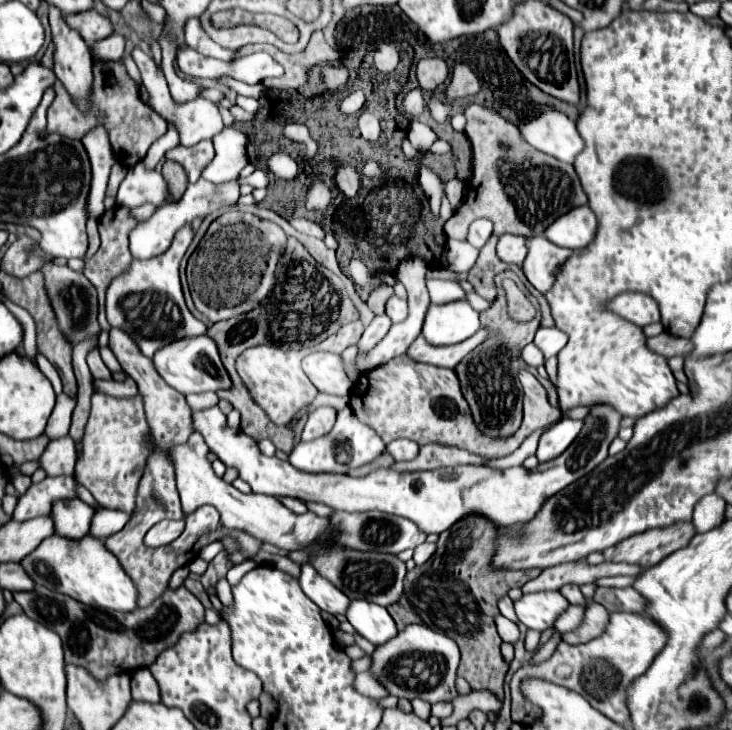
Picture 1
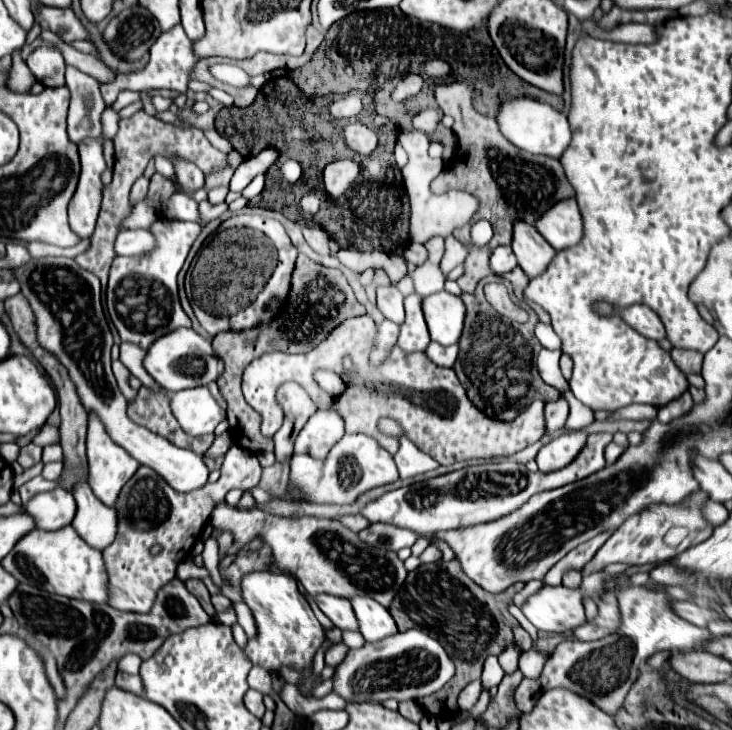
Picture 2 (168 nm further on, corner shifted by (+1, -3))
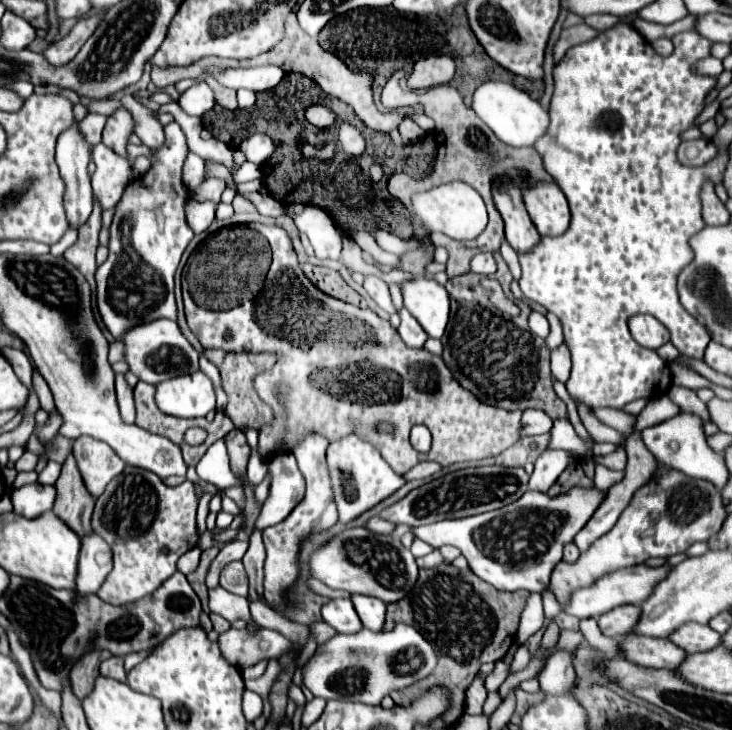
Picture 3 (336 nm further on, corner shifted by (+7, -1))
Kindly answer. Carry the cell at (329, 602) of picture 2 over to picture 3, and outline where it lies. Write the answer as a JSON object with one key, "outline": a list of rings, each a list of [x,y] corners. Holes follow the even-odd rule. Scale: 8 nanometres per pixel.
{"outline":[[[333,599],[323,605],[321,613],[323,621],[329,623],[337,633],[357,633],[363,629],[363,623],[359,621],[351,599]]]}

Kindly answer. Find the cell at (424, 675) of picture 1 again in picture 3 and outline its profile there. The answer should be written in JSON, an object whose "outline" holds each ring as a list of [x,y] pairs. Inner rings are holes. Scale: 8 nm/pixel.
{"outline":[[[399,623],[391,631],[361,629],[353,635],[335,635],[321,643],[313,657],[301,667],[305,687],[325,701],[359,701],[379,705],[385,695],[395,689],[405,689],[427,677],[437,665],[433,647],[411,625]]]}

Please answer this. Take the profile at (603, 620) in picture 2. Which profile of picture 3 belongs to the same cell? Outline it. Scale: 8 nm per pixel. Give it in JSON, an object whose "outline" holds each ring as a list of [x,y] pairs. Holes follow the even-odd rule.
{"outline":[[[621,605],[599,617],[599,629],[607,637],[621,637],[637,625],[637,617],[641,617],[641,609],[637,605]]]}

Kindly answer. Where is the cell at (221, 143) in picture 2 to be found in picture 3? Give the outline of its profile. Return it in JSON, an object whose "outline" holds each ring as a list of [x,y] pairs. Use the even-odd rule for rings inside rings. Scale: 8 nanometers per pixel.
{"outline":[[[199,83],[181,93],[177,103],[183,111],[187,111],[187,115],[201,116],[215,105],[215,97],[207,83]]]}

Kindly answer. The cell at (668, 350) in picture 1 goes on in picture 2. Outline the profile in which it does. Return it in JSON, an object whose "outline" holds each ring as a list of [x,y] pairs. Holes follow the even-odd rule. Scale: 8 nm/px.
{"outline":[[[671,349],[671,359],[679,365],[679,369],[683,373],[699,373],[701,363],[703,363],[703,355],[697,351],[689,351],[689,349]]]}

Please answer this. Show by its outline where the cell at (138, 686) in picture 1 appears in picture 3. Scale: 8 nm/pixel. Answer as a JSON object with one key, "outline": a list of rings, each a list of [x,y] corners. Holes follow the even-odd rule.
{"outline":[[[109,657],[107,661],[101,663],[99,671],[101,671],[103,677],[111,677],[111,679],[117,679],[117,681],[121,681],[121,683],[127,681],[127,673],[125,673],[123,659],[121,659],[121,657]]]}

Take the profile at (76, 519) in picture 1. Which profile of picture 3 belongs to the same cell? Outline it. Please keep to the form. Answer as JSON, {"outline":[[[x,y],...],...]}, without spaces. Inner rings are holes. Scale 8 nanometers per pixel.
{"outline":[[[41,483],[25,485],[19,489],[13,489],[11,501],[13,501],[13,509],[17,515],[33,519],[33,517],[39,517],[41,513],[53,509],[55,487],[41,485]]]}

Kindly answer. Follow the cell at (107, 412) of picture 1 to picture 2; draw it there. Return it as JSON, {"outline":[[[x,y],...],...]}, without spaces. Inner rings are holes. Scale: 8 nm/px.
{"outline":[[[91,411],[89,415],[89,429],[87,429],[87,459],[89,459],[89,485],[93,493],[107,505],[113,507],[117,503],[119,491],[123,485],[135,475],[139,469],[139,461],[133,459],[123,447],[119,447],[109,435],[107,429],[103,427],[101,419]]]}

